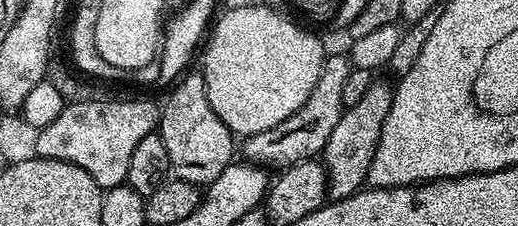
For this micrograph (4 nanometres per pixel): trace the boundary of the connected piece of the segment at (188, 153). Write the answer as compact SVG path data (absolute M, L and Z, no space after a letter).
M185 74L169 90L168 100L160 107L158 133L166 145L166 153L170 153L170 171L173 176L187 183L207 185L216 180L218 173L233 162L232 142L234 136L222 117L210 109L210 101L206 97L206 85L203 74Z

